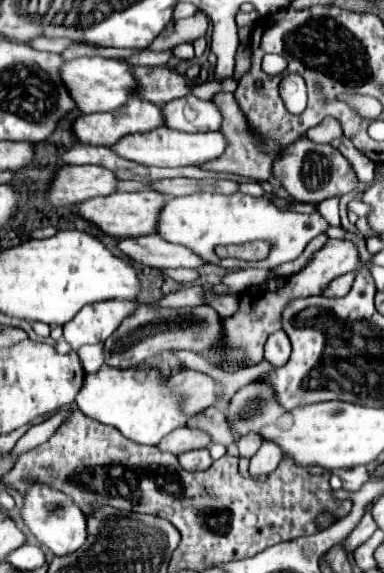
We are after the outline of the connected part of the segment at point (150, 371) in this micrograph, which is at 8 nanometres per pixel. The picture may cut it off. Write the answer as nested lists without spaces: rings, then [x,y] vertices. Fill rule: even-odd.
[[[103,365],[97,373],[85,377],[85,385],[75,399],[79,409],[99,423],[117,427],[127,439],[141,445],[159,445],[159,441],[177,427],[185,427],[189,415],[183,411],[183,395],[167,385],[159,367],[139,365],[135,369],[113,369]]]

